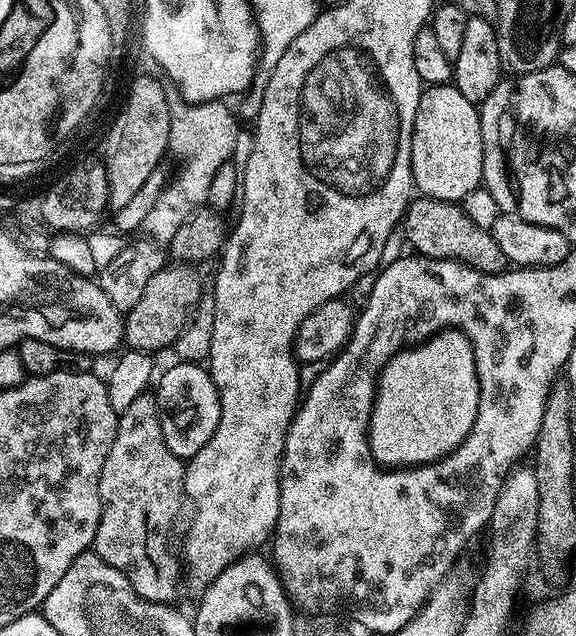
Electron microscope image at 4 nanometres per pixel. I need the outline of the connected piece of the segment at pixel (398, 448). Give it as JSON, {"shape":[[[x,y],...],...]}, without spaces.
{"shape":[[[450,328],[448,330],[441,330],[422,343],[418,343],[412,347],[406,347],[393,357],[378,375],[374,401],[379,404],[379,406],[371,407],[376,410],[377,416],[385,414],[387,420],[389,420],[389,436],[387,436],[387,438],[389,438],[389,444],[391,444],[391,460],[394,465],[410,466],[424,464],[425,456],[427,456],[427,446],[425,446],[425,444],[415,444],[415,442],[423,442],[419,436],[427,436],[427,434],[423,434],[423,430],[427,430],[427,424],[439,424],[439,428],[433,428],[433,430],[449,430],[449,428],[445,428],[445,426],[449,426],[449,424],[469,424],[469,422],[475,422],[476,420],[478,410],[478,378],[477,371],[474,368],[473,346],[469,344],[469,340],[464,333],[460,330]]]}

